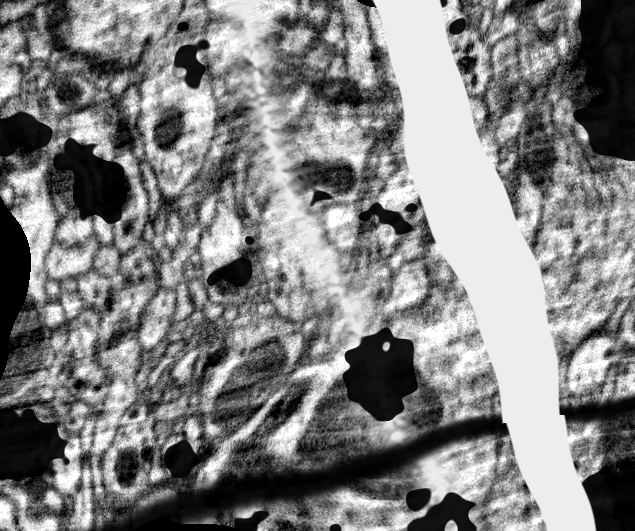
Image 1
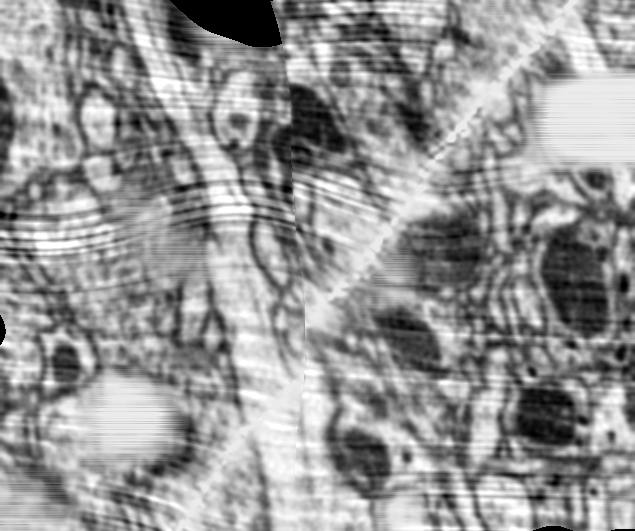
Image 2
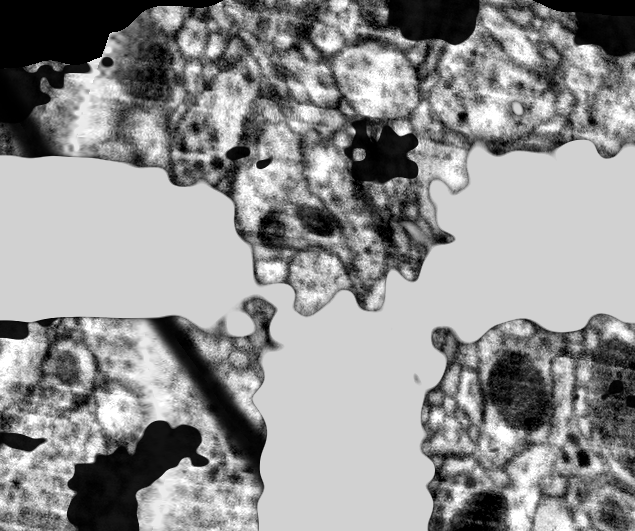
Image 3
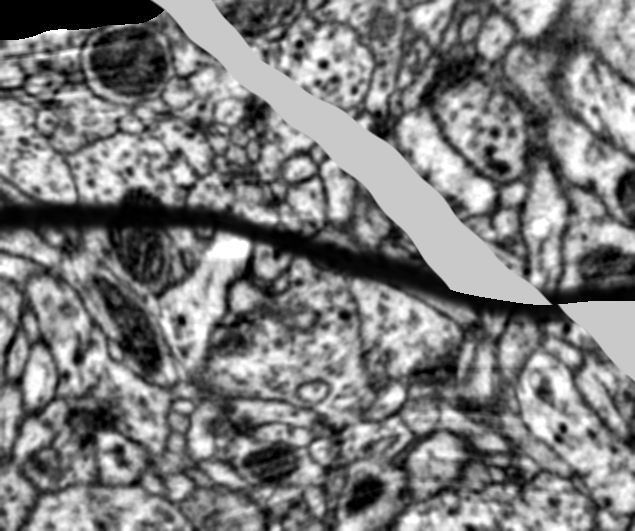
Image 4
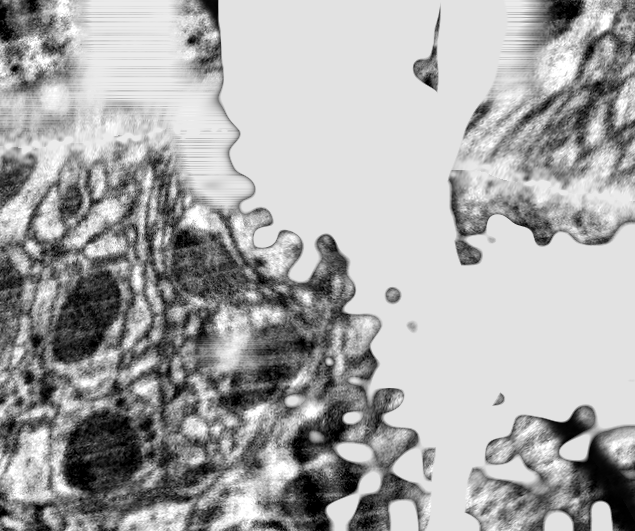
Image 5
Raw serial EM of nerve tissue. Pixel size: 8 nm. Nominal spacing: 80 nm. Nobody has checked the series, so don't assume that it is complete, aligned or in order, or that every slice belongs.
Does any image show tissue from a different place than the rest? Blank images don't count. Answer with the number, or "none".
4

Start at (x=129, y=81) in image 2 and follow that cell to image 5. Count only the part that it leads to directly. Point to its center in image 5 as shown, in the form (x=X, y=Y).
(x=604, y=51)

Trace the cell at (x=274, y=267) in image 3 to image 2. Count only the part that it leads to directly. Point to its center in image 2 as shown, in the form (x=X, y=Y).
(x=299, y=195)

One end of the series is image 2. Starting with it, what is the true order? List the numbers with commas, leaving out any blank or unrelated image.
2, 5, 3, 1

